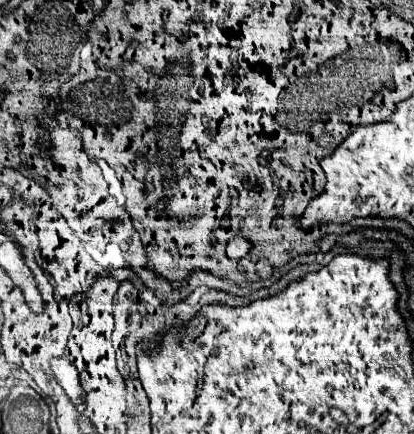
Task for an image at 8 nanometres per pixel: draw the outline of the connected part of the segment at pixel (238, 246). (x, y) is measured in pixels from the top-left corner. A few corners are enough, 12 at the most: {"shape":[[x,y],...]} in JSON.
{"shape":[[233,237],[227,245],[231,259],[241,259],[249,251],[245,237]]}

